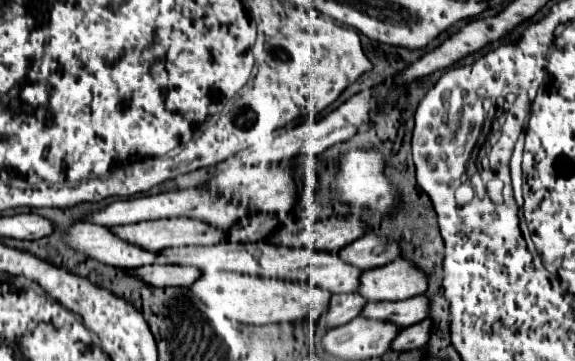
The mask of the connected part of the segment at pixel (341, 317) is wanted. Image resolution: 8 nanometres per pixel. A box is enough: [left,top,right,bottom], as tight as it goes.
[315,293,365,329]

